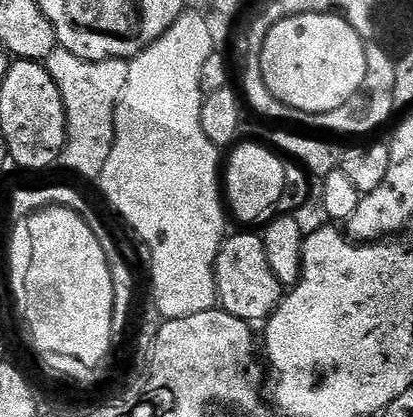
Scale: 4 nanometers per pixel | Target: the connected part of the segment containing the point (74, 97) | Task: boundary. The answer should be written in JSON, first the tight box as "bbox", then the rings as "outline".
{"bbox":[44,48,130,179],"outline":[[[55,48],[44,59],[44,65],[52,80],[56,80],[56,88],[60,88],[66,109],[66,147],[62,150],[61,165],[75,170],[82,178],[101,179],[104,164],[108,164],[108,156],[112,152],[114,113],[118,110],[122,93],[128,84],[130,63],[124,58],[93,62]]]}

